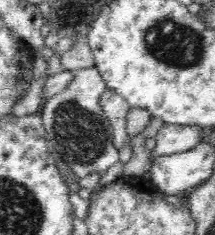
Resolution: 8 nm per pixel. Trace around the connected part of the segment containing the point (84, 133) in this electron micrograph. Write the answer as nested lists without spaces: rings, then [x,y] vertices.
[[[97,67],[81,69],[72,74],[72,79],[64,91],[40,108],[49,148],[62,156],[79,179],[90,174],[104,174],[119,160],[119,148],[114,143],[115,127],[104,114],[100,101],[106,90],[107,85]]]

